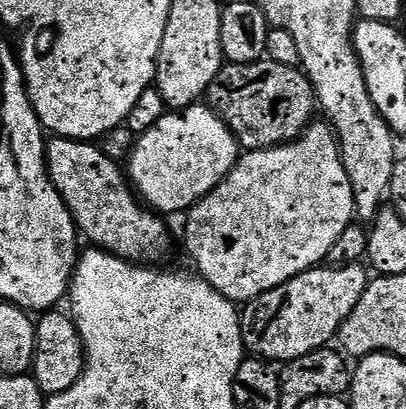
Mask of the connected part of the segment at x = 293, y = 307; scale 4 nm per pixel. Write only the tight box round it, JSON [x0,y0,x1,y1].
[240,263,370,365]

